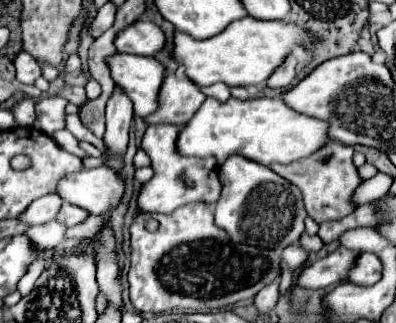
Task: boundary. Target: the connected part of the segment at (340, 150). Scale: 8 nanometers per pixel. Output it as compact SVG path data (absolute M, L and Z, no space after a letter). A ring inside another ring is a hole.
M331 141L329 145L323 145L321 149L317 149L317 153L311 153L301 161L293 161L289 165L273 163L271 169L301 189L305 209L309 217L313 217L313 221L319 225L325 221L343 219L357 209L357 205L353 205L353 193L357 185L361 185L361 177L353 163L353 147L345 143Z

